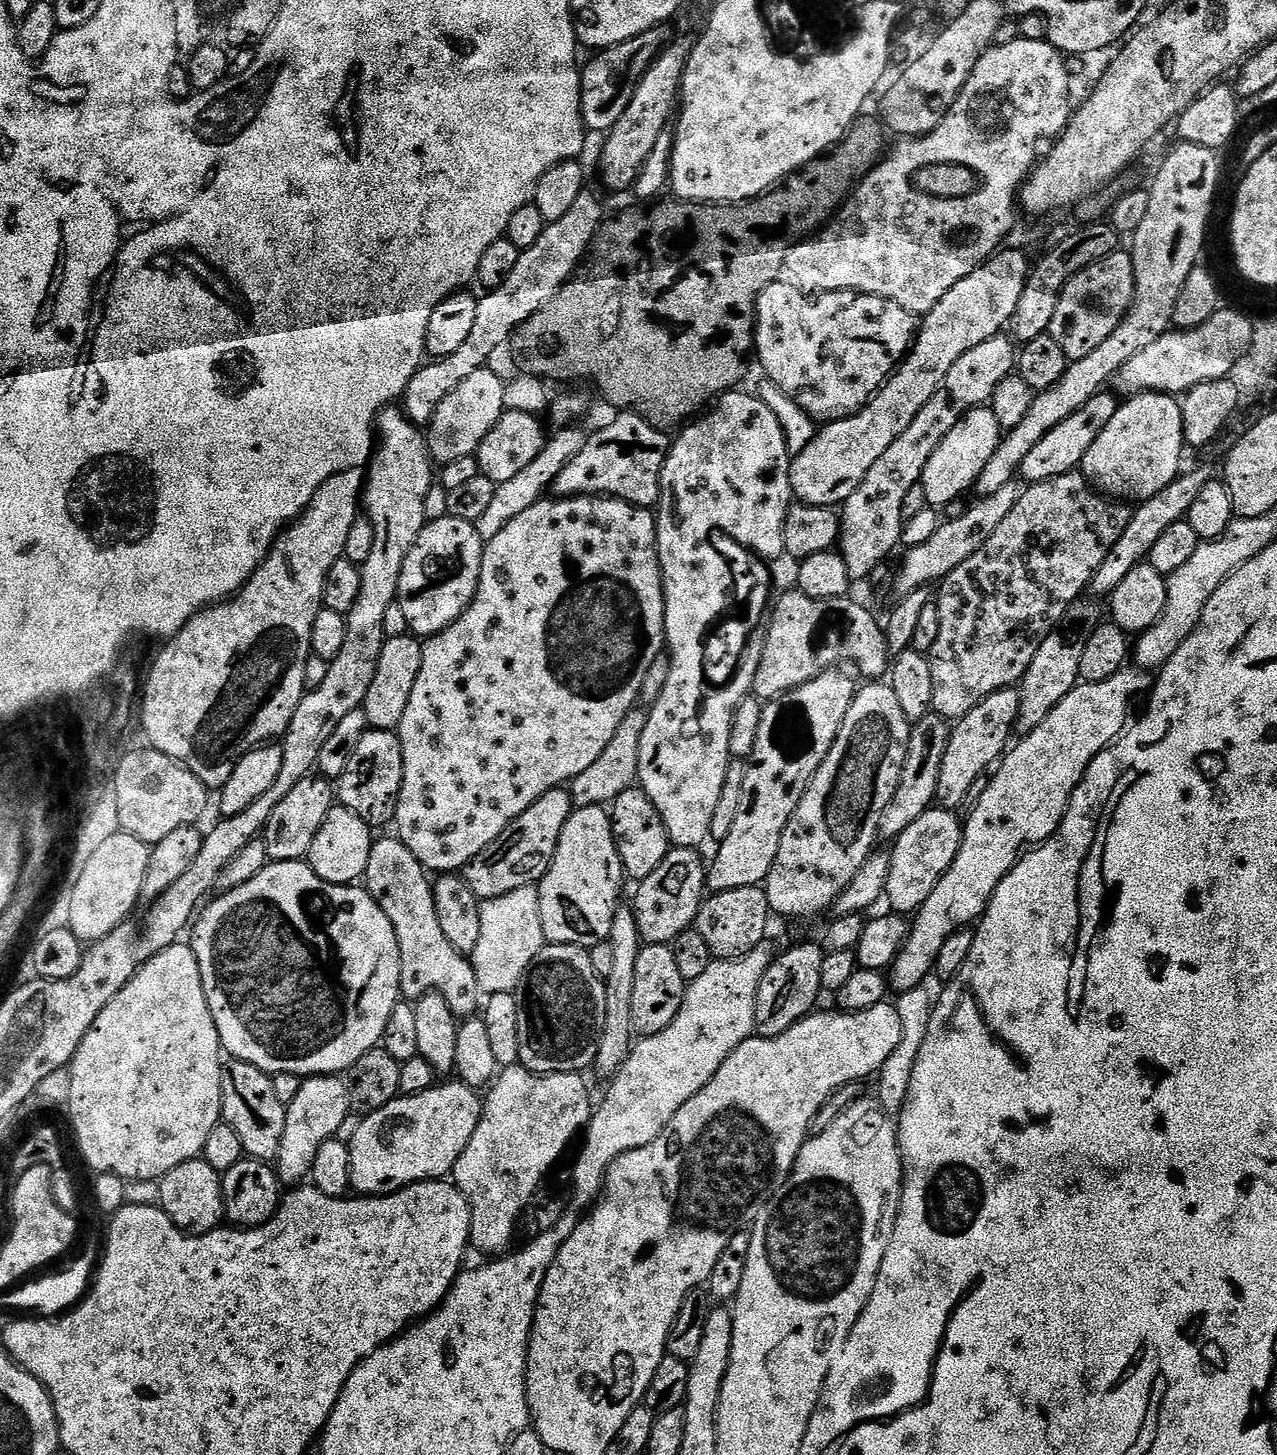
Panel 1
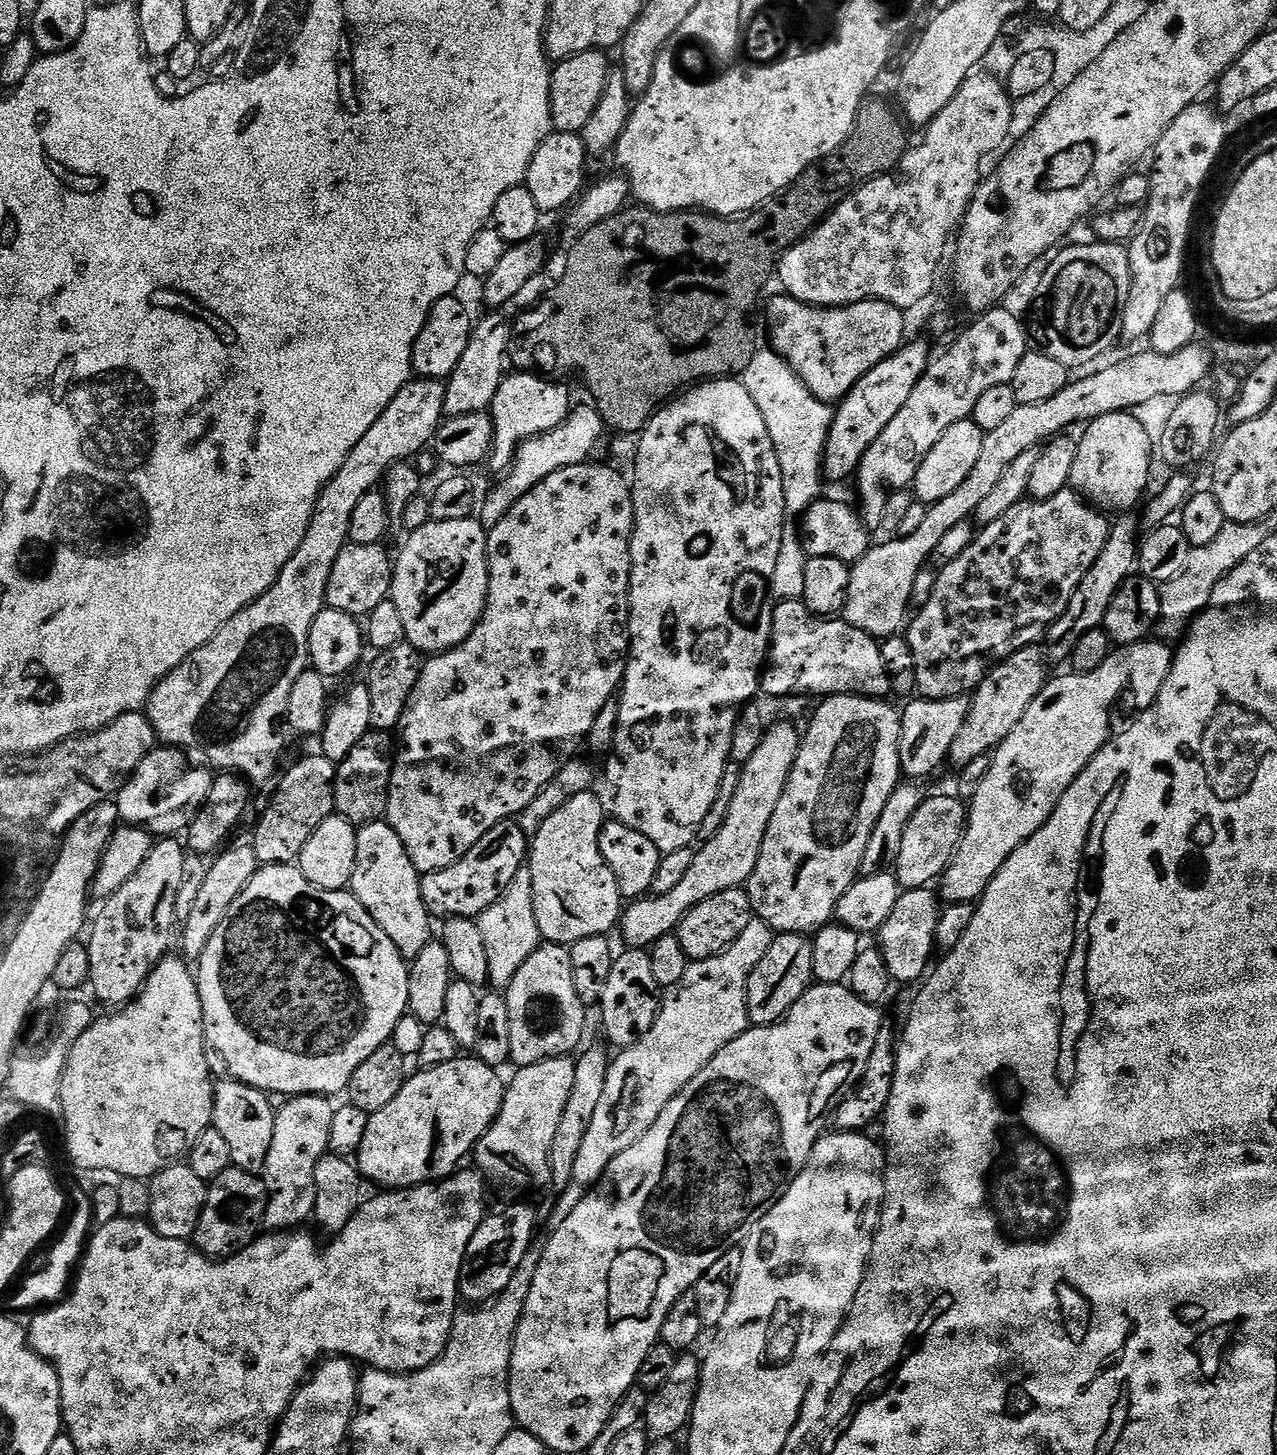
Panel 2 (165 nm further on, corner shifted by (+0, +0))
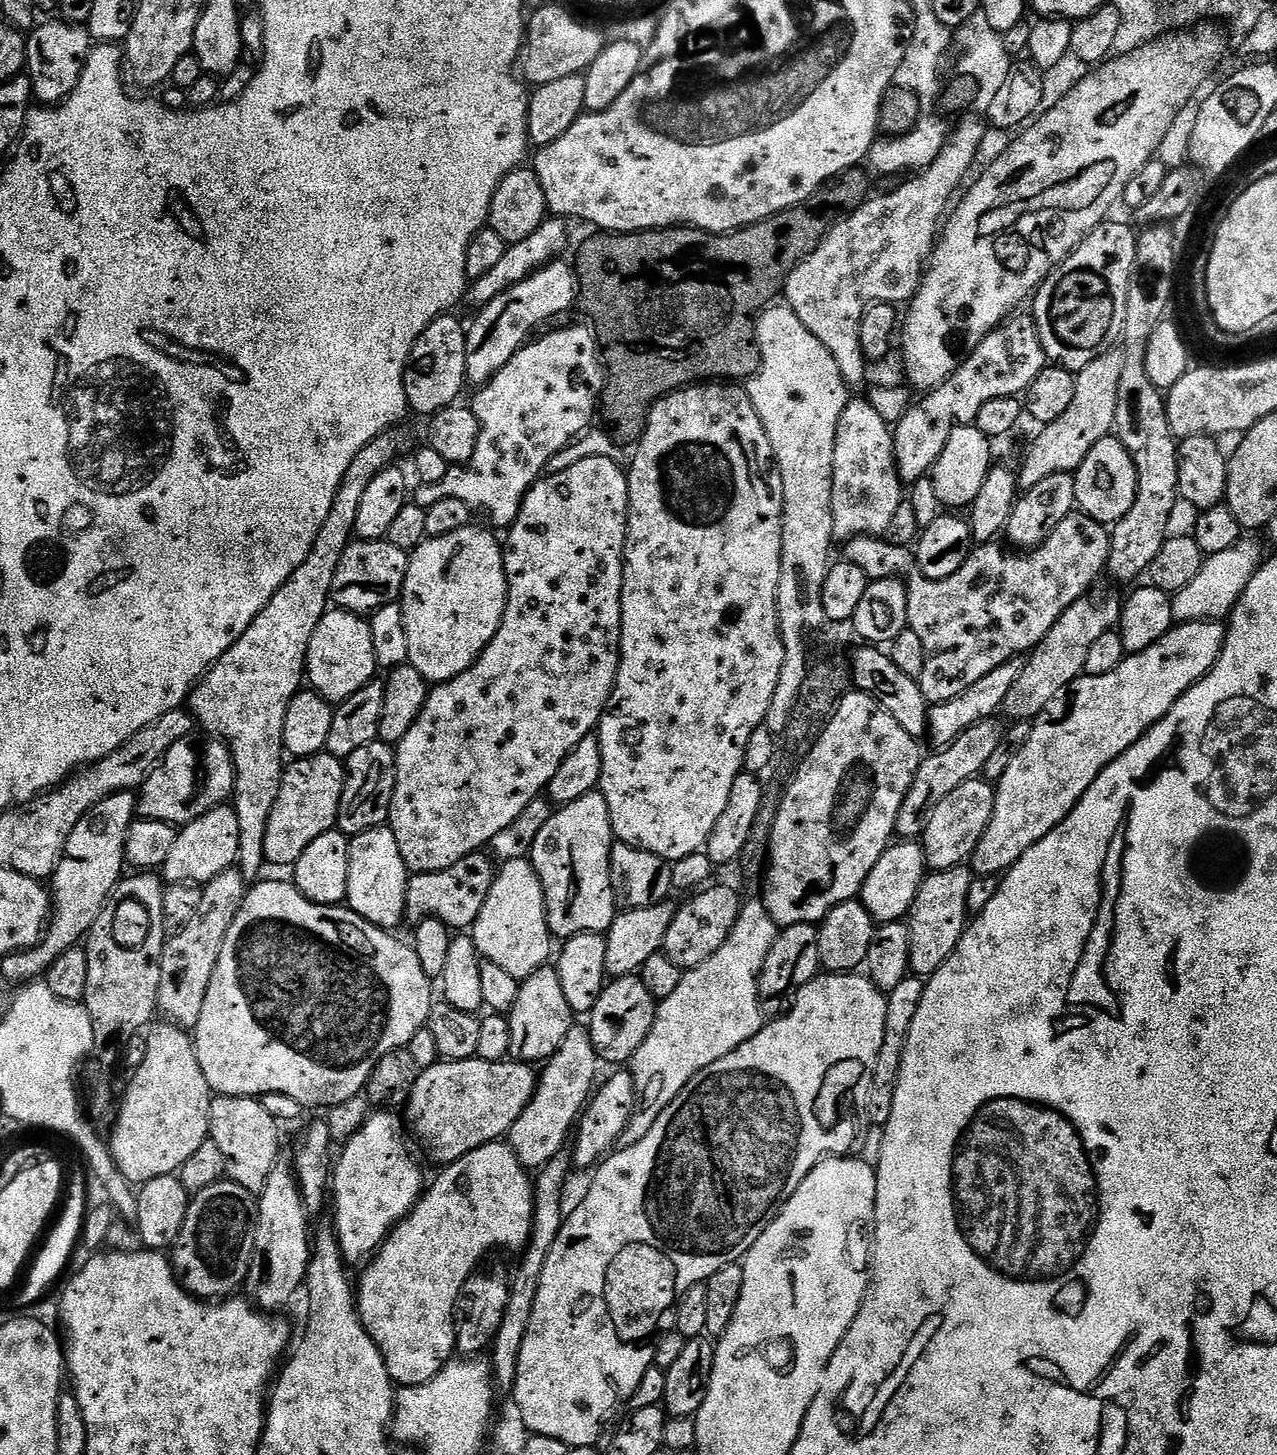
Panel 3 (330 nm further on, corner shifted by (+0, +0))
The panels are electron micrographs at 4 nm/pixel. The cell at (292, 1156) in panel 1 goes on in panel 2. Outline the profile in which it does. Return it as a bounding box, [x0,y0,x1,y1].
[262,1096,336,1230]

